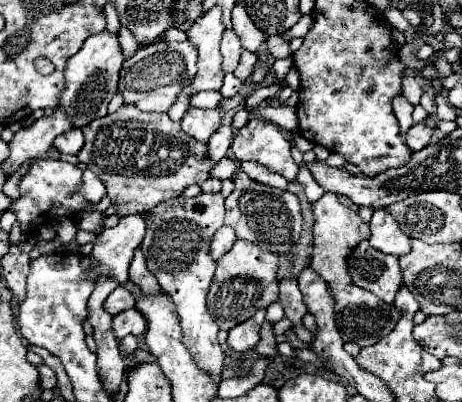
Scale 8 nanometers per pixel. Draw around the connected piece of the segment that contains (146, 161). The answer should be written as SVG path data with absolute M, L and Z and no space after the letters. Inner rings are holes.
M123 104L117 112L89 122L83 134L85 146L77 158L105 184L119 218L149 212L159 202L181 196L187 186L211 178L213 162L207 154L207 144L187 136L181 124L173 122L169 116L141 112L131 104Z

